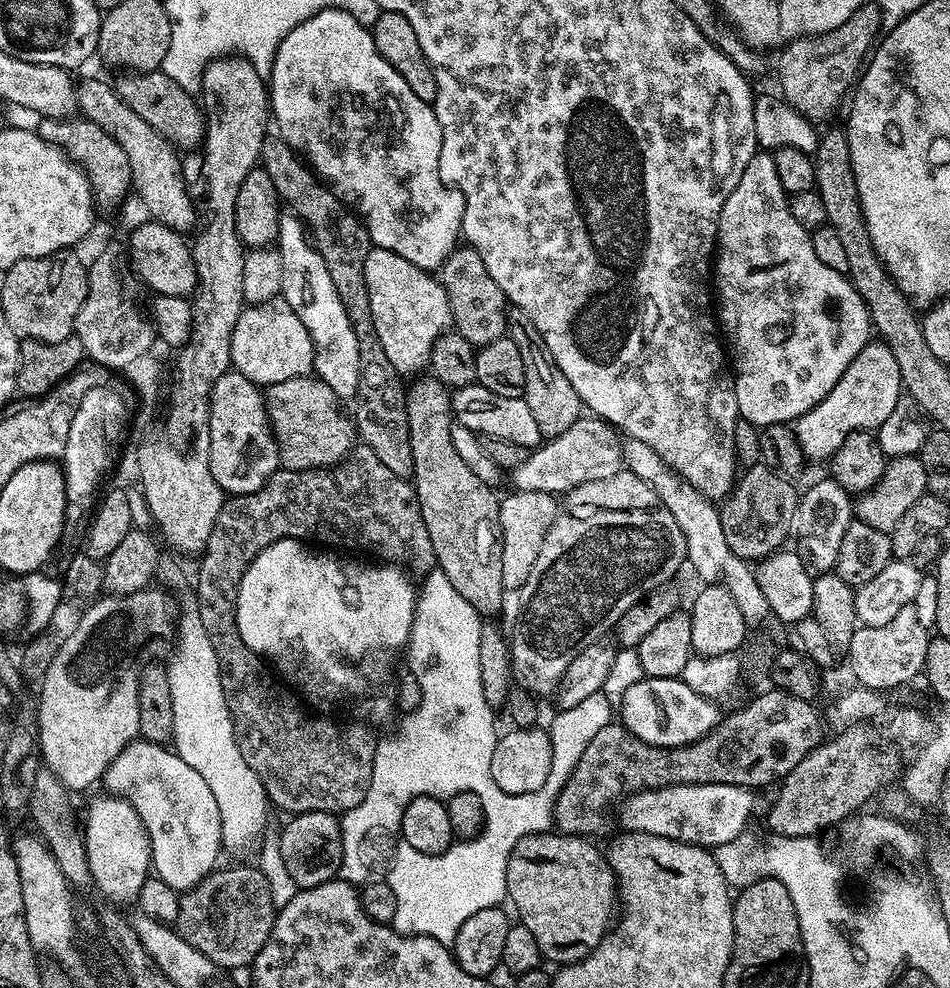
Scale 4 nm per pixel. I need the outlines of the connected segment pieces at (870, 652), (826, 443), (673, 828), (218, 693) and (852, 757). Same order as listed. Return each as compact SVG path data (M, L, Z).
M912 606L898 610L898 614L886 622L886 626L857 627L846 646L848 664L856 675L855 683L877 690L900 688L903 684L910 683L924 671L929 639L929 629L918 622L918 614Z
M884 342L877 343L867 344L858 358L850 362L846 374L838 378L838 386L834 386L834 390L830 390L830 394L826 394L818 406L795 420L796 438L809 461L831 461L837 442L854 432L879 430L882 422L890 418L894 406L898 406L898 398L902 394L898 362Z
M671 784L665 788L644 788L641 792L633 792L623 797L620 808L620 828L626 832L645 832L646 834L654 834L655 836L665 836L671 840L678 840L683 844L697 844L699 848L707 848L715 850L721 844L728 844L736 836L741 835L745 831L744 828L748 824L748 819L752 816L752 811L756 808L756 800L753 789L742 784Z
M199 607L184 608L181 612L179 609L178 619L174 624L175 640L176 649L173 650L168 664L166 663L170 702L174 704L171 743L182 762L186 762L186 766L194 766L194 770L202 774L206 786L210 786L210 791L214 794L214 802L218 802L223 851L244 852L263 837L264 829L270 820L270 801L258 774L240 753L232 715L222 690L220 667L214 654L210 628Z
M859 723L849 725L849 728L841 729L839 731L841 733L836 735L834 738L821 741L819 746L815 747L814 750L812 750L810 754L806 756L806 758L798 762L798 765L794 766L794 770L784 777L780 786L782 788L779 790L778 796L775 798L768 814L768 826L771 829L770 832L773 835L786 837L806 837L819 835L820 830L824 830L832 825L835 827L836 825L843 823L844 820L849 819L856 811L861 809L859 807L864 802L868 801L876 792L888 785L893 780L895 775L897 777L903 771L904 761L902 762L901 758L898 756L892 757L890 753L878 747L875 743L876 736L872 731L869 730L869 728L871 728L869 725Z

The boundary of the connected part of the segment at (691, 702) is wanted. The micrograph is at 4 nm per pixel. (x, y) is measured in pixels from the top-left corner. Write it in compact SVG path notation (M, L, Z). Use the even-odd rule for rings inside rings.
M649 676L634 682L625 690L624 696L618 701L618 720L626 730L630 730L630 734L634 734L634 738L642 738L642 742L646 742L650 746L677 748L698 742L698 738L713 732L722 719L720 706L717 701L709 700L707 696L698 694L690 686L686 686L683 680L675 676L670 678Z

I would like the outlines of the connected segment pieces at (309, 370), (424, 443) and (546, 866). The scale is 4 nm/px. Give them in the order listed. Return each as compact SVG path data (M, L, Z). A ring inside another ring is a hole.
M283 298L248 304L241 311L234 322L230 354L232 368L253 380L257 386L277 384L299 376L312 376L314 372L310 334L306 326L302 326L302 318L290 310Z
M422 376L415 379L410 390L405 395L405 412L408 427L406 442L410 444L410 456L414 478L412 485L416 490L419 509L422 510L423 522L430 534L433 559L441 568L450 584L465 600L486 618L494 618L502 608L506 585L502 578L502 544L500 520L500 496L491 485L488 485L474 474L474 470L466 465L454 447L450 435L454 423L454 413L451 408L451 393L444 384L433 376Z
M559 830L532 833L516 846L516 852L524 855L524 861L506 866L507 899L516 907L520 915L517 916L519 923L534 934L541 957L545 961L553 960L556 966L573 964L586 958L604 941L614 924L614 913L618 908L616 876L611 870L606 870L605 853L601 849L599 852L592 843L591 839L566 836Z

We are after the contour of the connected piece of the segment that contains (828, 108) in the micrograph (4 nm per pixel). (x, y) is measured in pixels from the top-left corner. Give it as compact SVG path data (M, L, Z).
M866 2L854 15L846 18L842 26L817 36L803 36L784 45L779 53L783 99L813 121L820 122L823 116L830 115L839 106L840 99L849 95L874 41L881 35L881 22L879 3Z

